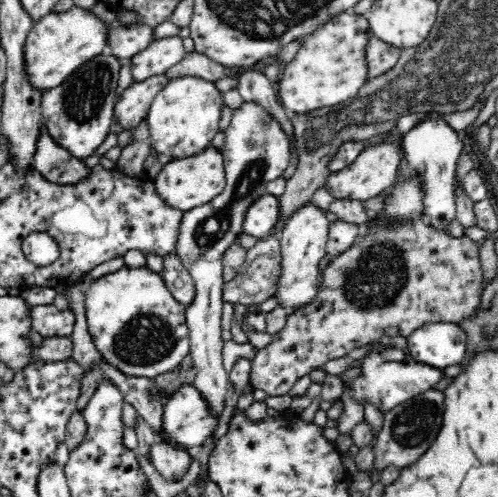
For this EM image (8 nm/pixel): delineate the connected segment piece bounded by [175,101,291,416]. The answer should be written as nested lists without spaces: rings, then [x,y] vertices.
[[[244,101],[233,110],[231,122],[225,130],[222,154],[226,166],[226,186],[208,203],[182,212],[182,222],[175,253],[182,259],[194,282],[194,298],[185,306],[184,314],[190,337],[189,353],[196,369],[195,387],[205,396],[214,414],[220,416],[224,408],[229,374],[222,365],[220,318],[222,318],[223,286],[222,256],[236,238],[243,233],[242,220],[246,208],[266,194],[266,184],[282,177],[290,164],[289,141],[278,121],[262,105]]]

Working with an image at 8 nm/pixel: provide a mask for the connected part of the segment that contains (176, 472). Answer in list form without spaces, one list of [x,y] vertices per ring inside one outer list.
[[[154,442],[146,454],[164,479],[180,481],[190,466],[190,454],[166,442]]]

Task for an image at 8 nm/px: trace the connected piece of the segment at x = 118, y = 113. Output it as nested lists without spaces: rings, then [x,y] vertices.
[[[158,75],[143,82],[134,81],[120,93],[114,102],[112,114],[122,130],[132,130],[147,118],[154,97],[169,82],[165,75]]]

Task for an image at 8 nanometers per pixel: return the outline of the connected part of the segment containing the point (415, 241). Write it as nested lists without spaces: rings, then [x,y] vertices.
[[[387,220],[369,222],[348,250],[334,256],[321,272],[316,298],[312,303],[290,312],[286,324],[270,344],[256,352],[251,361],[249,381],[255,390],[265,390],[269,396],[282,396],[293,391],[302,377],[318,370],[328,360],[346,357],[354,348],[378,343],[381,336],[408,337],[417,328],[438,321],[460,322],[472,316],[480,304],[482,269],[478,245],[465,235],[454,238],[428,227],[420,220]]]

